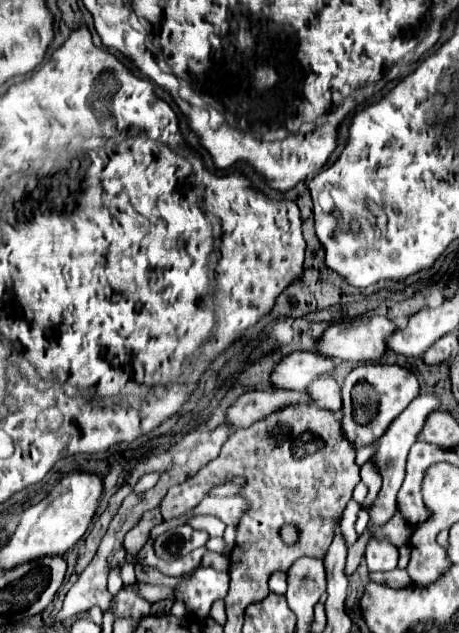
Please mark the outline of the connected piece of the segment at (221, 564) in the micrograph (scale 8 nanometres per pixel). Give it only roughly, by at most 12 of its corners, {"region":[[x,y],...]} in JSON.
{"region":[[205,553],[199,565],[227,571],[229,561],[221,553]]}

